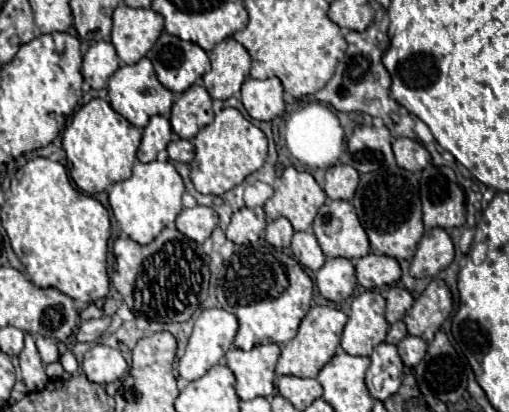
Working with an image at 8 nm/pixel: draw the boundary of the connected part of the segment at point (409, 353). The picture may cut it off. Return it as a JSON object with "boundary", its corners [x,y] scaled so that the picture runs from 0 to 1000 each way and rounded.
{"boundary":[[[800,813],[796,823],[788,823],[780,842],[796,891],[815,891],[839,857],[839,833],[827,818],[811,818],[811,813]]]}

